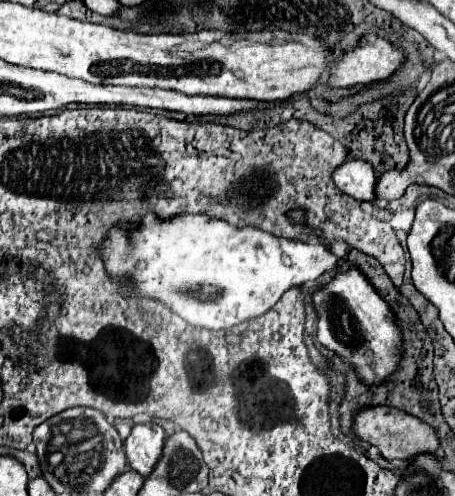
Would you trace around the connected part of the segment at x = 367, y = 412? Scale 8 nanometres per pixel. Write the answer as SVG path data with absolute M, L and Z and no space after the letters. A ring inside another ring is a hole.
M364 406L354 414L354 422L352 422L352 434L358 436L360 440L376 446L380 450L380 454L386 460L408 460L414 458L420 452L436 452L438 448L438 438L436 432L424 424L422 420L392 408L392 406Z

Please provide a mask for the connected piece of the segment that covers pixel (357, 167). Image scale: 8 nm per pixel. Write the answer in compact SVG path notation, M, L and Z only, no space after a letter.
M354 158L346 160L346 164L340 164L332 172L332 180L340 192L356 198L358 202L372 202L376 198L374 196L376 176L366 160Z

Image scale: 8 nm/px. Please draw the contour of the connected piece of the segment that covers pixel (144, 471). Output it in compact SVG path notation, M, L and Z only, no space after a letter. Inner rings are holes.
M156 422L134 424L130 436L124 440L124 450L128 456L130 468L140 472L142 476L148 476L156 460L160 458L164 438L166 438L166 432Z

